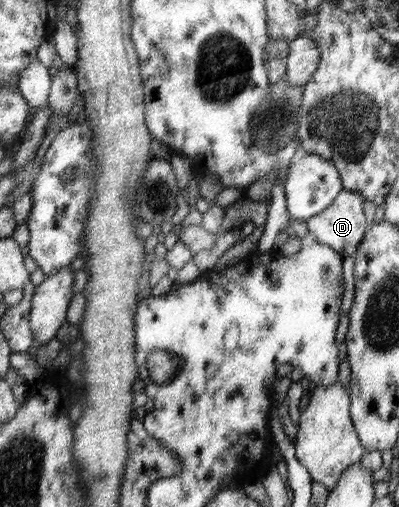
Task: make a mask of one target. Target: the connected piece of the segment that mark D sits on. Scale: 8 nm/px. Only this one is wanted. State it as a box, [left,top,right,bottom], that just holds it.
[305,189,368,257]

